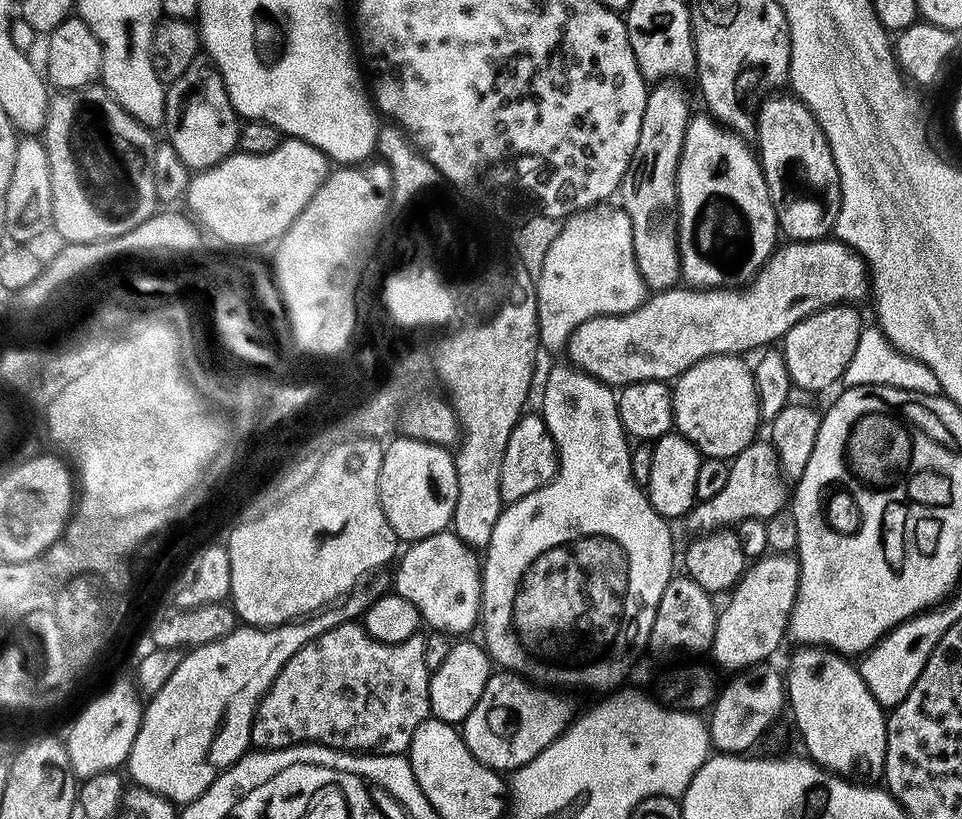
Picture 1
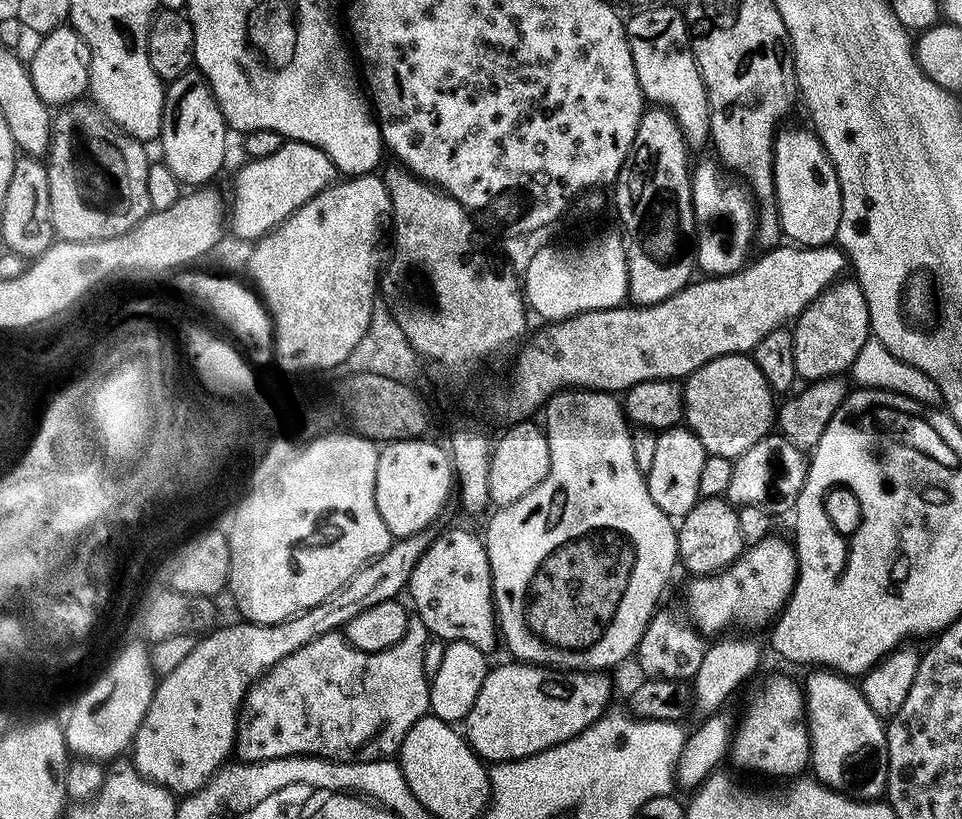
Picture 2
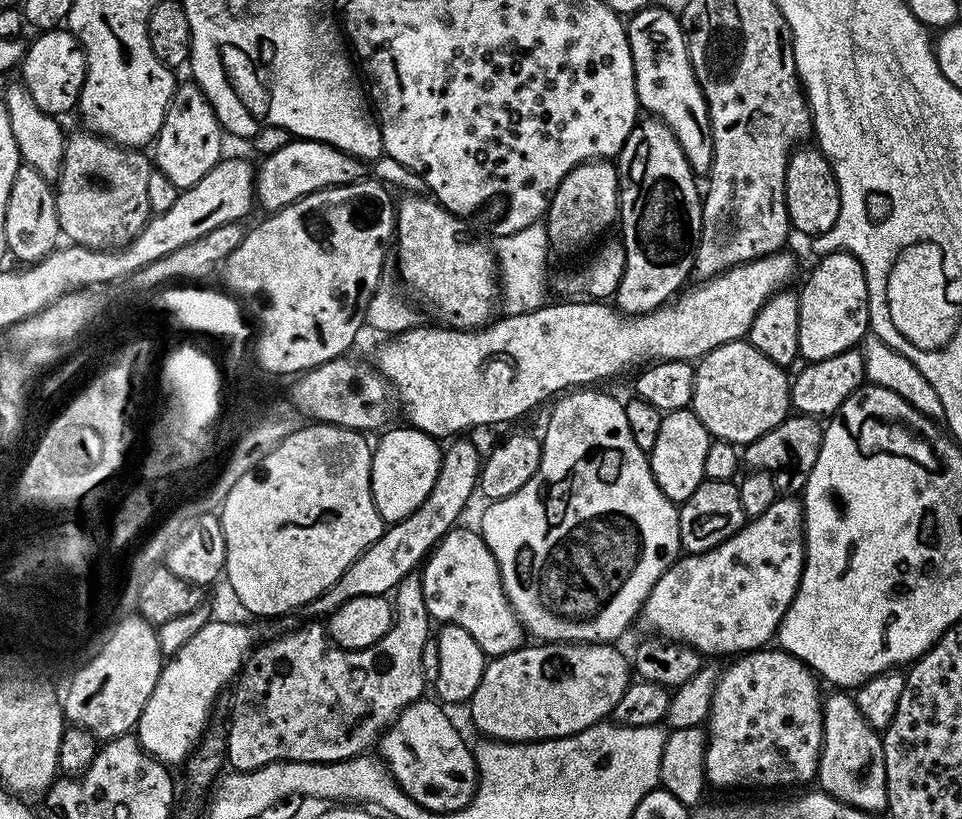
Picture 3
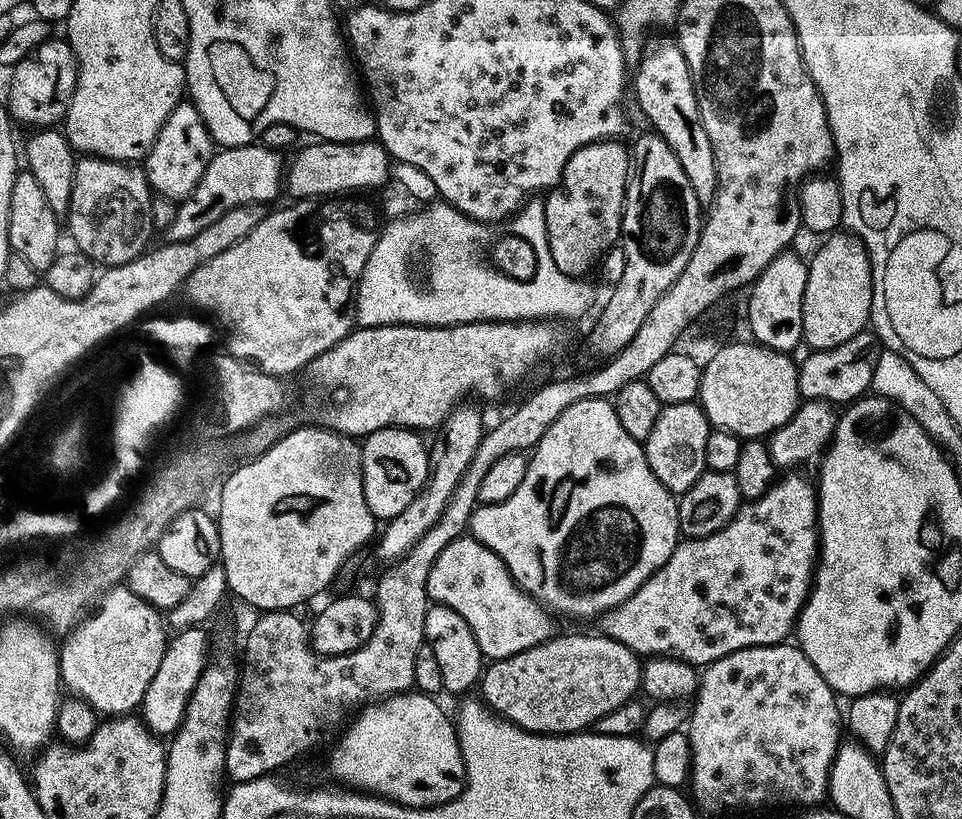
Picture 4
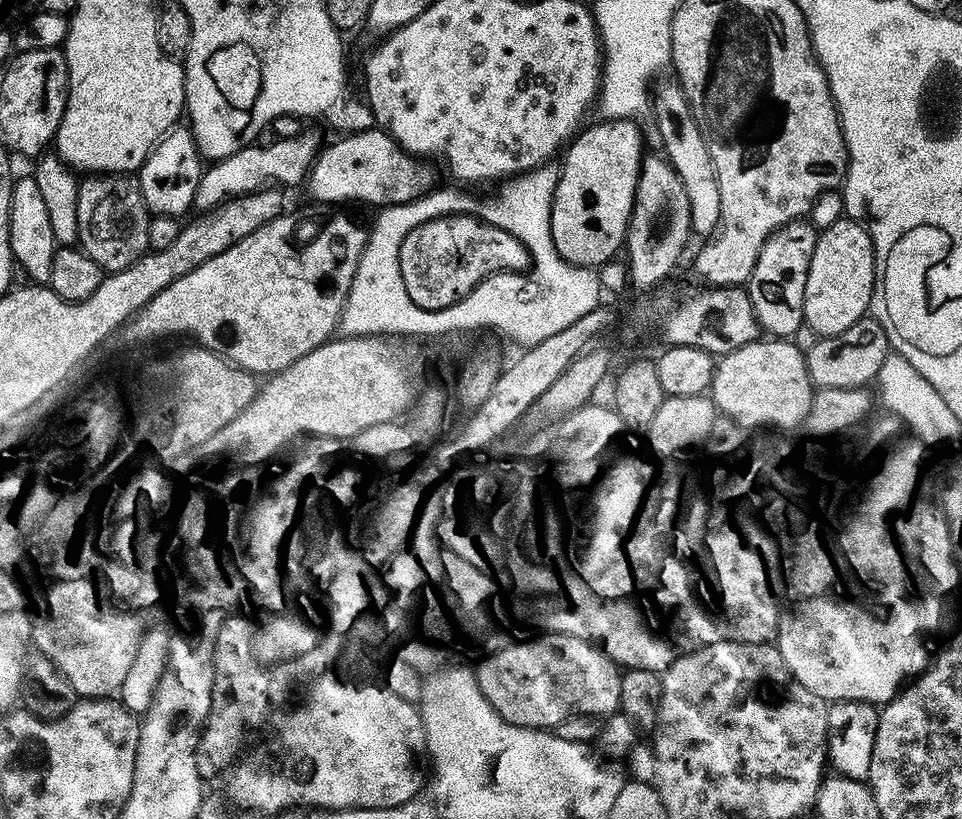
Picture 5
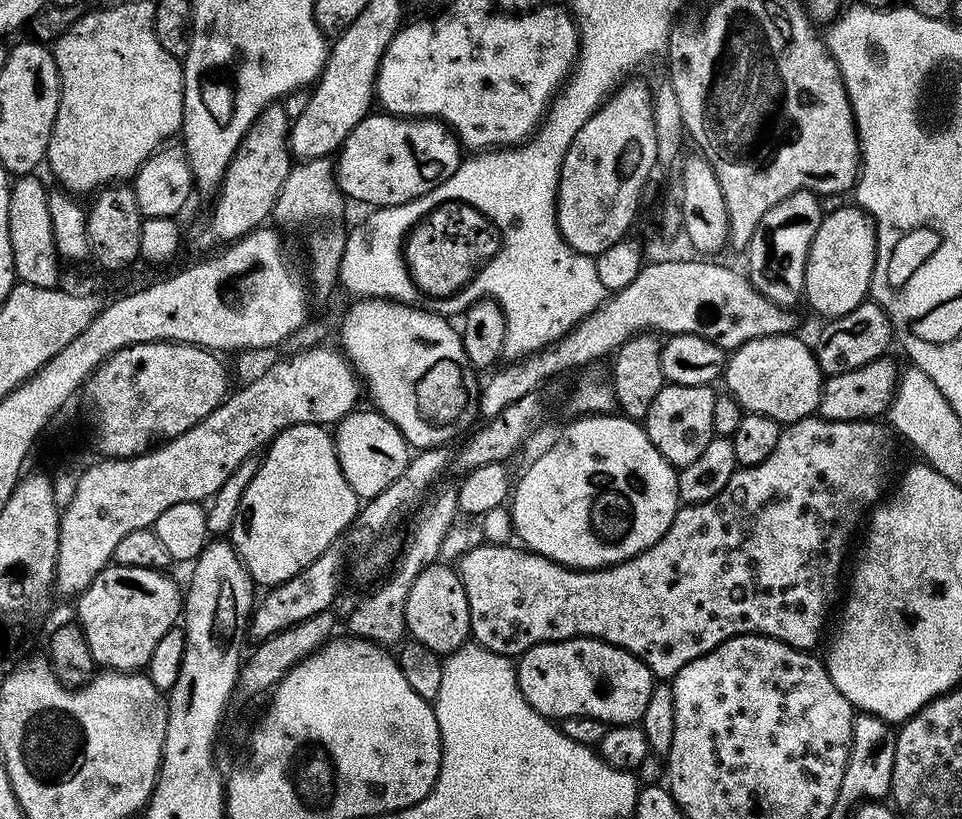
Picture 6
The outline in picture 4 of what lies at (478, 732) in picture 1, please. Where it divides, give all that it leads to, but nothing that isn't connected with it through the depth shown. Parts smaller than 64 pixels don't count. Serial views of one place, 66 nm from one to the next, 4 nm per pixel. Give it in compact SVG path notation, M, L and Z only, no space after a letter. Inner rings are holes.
M560 636L543 640L538 646L522 650L510 658L491 661L483 669L479 691L484 691L482 700L497 716L517 728L533 734L575 734L591 729L595 720L612 716L631 701L641 687L641 661L625 644L611 640L609 636Z

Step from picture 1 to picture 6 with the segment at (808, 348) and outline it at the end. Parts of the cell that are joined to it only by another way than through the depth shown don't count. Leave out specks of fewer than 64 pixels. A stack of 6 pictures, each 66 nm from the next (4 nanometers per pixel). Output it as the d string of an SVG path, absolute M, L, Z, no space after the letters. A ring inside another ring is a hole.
M859 206L836 208L821 219L806 258L803 299L823 318L850 314L869 299L876 265L876 224Z

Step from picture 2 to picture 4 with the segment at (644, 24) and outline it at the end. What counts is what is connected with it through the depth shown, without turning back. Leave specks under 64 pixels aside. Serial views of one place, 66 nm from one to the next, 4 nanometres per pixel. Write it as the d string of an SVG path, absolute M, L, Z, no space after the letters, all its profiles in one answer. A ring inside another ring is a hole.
M671 39L668 40L660 40L652 45L649 43L643 49L643 55L634 68L636 69L636 104L640 107L641 114L652 123L651 131L657 136L663 136L670 150L674 150L678 162L682 162L682 170L686 170L686 178L690 178L690 186L694 186L694 194L698 194L701 205L708 206L716 196L714 146L710 142L710 134L706 134L706 126L702 126L702 114L698 110L694 82L690 78L686 58L679 44Z

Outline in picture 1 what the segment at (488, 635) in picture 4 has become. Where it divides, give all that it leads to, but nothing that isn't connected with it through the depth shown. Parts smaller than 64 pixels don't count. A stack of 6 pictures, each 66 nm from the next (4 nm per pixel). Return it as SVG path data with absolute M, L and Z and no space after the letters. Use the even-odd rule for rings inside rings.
M451 530L411 541L405 548L408 549L405 552L403 549L395 565L395 595L406 598L406 602L414 602L421 621L433 632L447 632L460 638L475 624L477 627L480 620L481 557Z

